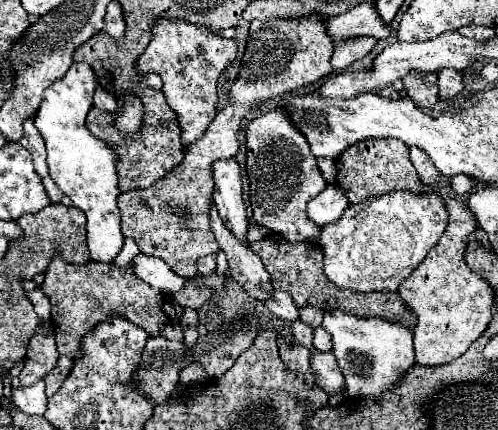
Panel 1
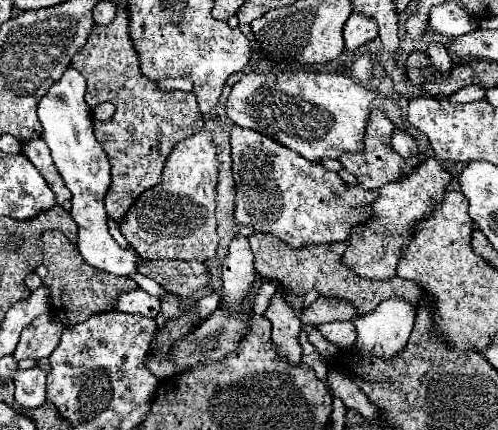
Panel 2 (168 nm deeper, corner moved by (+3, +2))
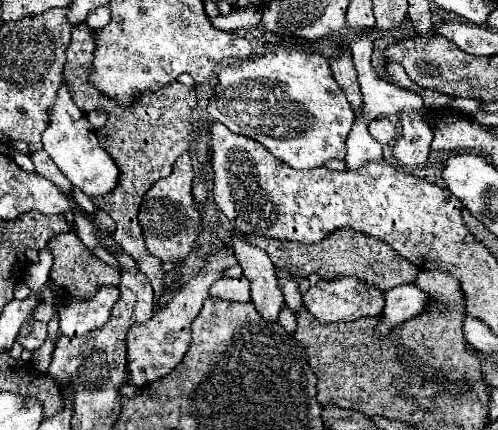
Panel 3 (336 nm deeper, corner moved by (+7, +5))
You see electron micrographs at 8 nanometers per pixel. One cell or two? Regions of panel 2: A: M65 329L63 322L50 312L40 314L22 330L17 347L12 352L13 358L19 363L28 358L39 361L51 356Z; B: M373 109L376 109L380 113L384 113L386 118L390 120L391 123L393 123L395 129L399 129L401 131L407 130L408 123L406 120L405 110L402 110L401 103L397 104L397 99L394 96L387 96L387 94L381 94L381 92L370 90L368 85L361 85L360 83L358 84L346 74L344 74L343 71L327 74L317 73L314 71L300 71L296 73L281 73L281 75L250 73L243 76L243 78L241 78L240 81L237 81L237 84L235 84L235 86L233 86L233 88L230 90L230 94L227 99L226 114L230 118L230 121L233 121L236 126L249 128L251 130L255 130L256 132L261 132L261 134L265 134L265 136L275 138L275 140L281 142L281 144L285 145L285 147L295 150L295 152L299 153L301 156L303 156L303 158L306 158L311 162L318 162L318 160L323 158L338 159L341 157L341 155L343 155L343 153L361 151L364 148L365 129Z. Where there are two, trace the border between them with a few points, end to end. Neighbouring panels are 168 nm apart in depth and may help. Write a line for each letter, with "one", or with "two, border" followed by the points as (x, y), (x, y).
A: one
B: one

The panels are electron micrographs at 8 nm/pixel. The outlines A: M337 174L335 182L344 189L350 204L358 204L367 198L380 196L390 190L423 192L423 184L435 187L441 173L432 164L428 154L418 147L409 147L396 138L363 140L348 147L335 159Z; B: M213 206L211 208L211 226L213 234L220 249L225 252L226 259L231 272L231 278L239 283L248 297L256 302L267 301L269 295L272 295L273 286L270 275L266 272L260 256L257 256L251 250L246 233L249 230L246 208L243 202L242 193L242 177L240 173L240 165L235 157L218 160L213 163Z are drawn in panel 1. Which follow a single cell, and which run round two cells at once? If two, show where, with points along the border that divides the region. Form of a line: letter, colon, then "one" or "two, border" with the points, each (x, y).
A: two, border (409, 147), (409, 160), (423, 183)
B: two, border (213, 205), (223, 225), (239, 241), (248, 245)

